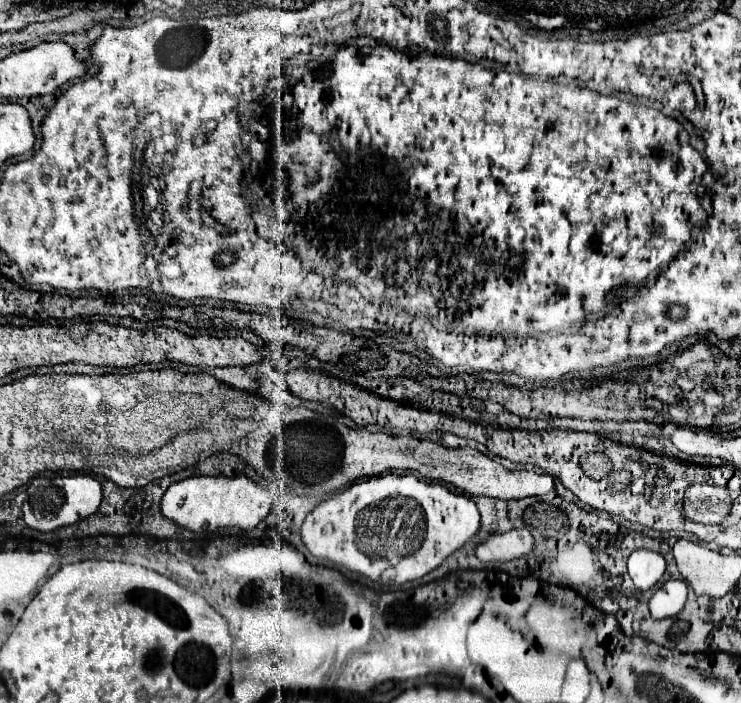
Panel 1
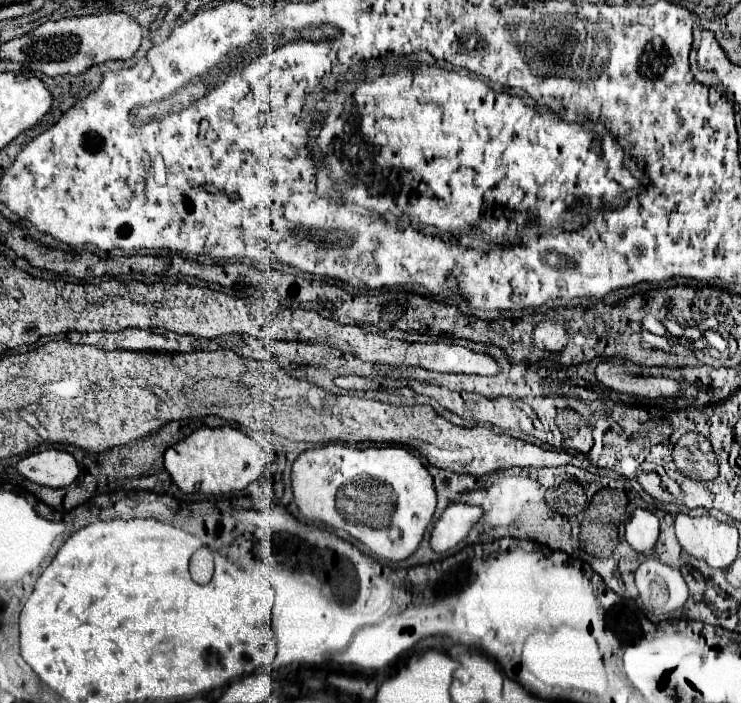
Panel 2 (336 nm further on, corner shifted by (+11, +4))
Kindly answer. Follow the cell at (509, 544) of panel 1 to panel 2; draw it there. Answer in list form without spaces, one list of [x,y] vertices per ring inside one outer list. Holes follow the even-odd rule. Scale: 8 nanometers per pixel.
[[[450,504],[432,530],[432,538],[430,538],[432,550],[446,552],[456,544],[464,542],[468,532],[478,524],[480,518],[482,518],[480,506]]]

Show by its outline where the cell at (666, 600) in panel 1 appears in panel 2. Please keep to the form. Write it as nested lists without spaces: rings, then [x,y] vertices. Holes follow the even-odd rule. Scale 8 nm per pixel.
[[[652,558],[638,566],[636,588],[650,618],[664,618],[664,614],[680,610],[688,598],[682,574]]]

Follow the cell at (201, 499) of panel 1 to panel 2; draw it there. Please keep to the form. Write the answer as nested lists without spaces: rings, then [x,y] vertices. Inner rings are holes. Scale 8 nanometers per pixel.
[[[200,428],[186,440],[168,448],[164,454],[166,472],[186,494],[202,492],[208,496],[216,496],[242,492],[264,474],[266,464],[268,460],[264,450],[236,428]]]

